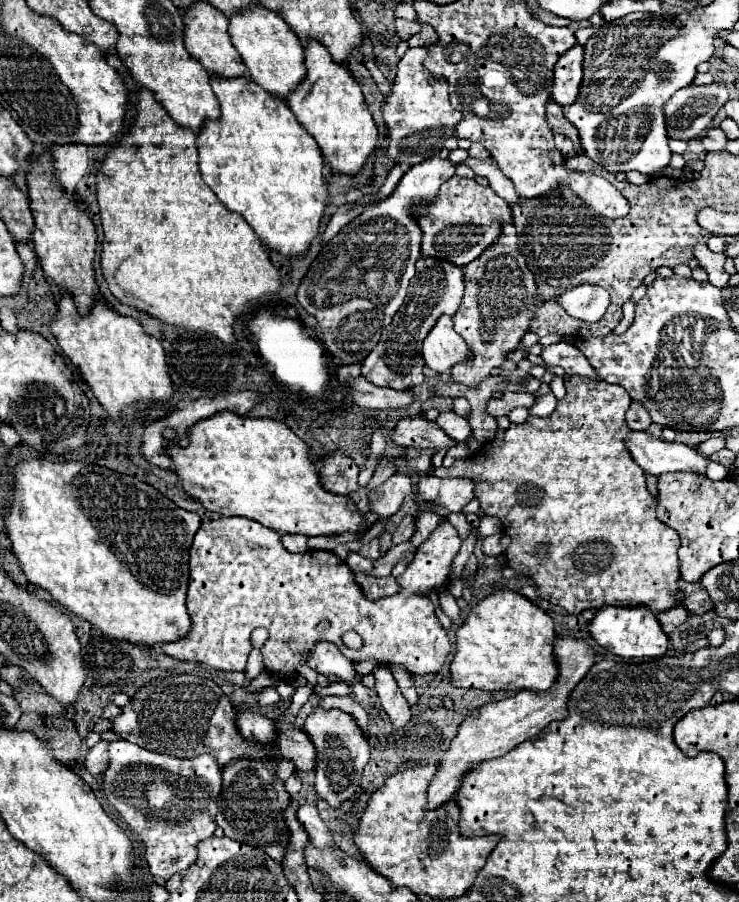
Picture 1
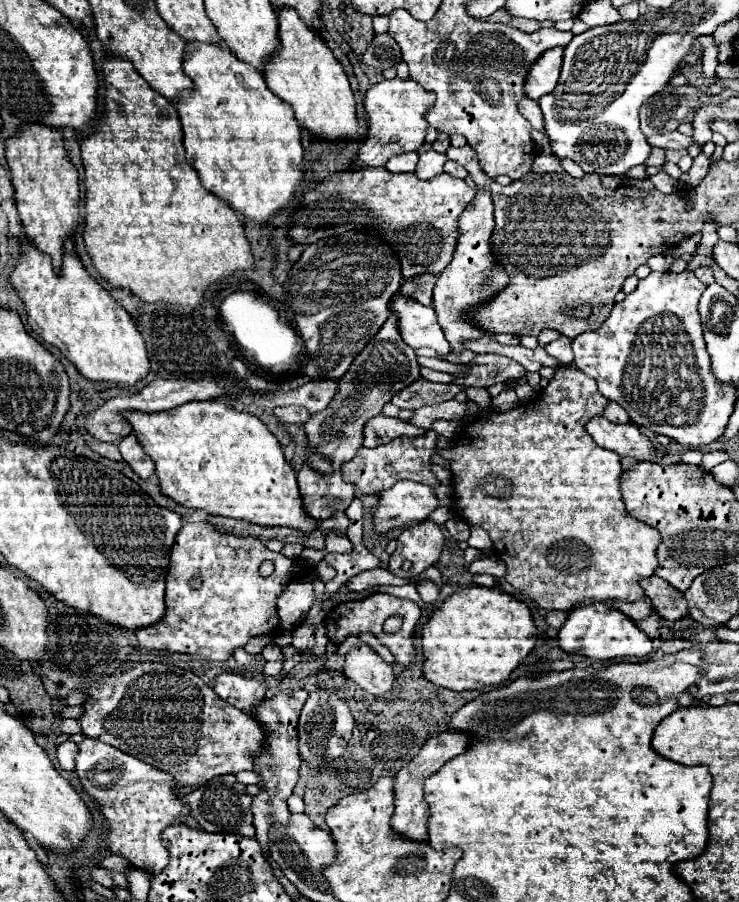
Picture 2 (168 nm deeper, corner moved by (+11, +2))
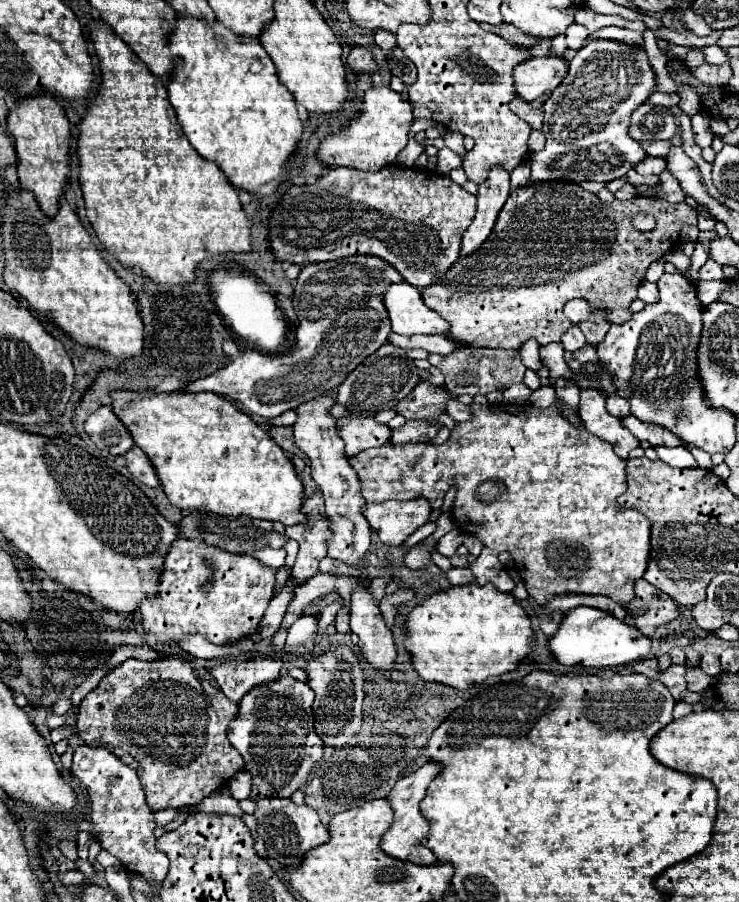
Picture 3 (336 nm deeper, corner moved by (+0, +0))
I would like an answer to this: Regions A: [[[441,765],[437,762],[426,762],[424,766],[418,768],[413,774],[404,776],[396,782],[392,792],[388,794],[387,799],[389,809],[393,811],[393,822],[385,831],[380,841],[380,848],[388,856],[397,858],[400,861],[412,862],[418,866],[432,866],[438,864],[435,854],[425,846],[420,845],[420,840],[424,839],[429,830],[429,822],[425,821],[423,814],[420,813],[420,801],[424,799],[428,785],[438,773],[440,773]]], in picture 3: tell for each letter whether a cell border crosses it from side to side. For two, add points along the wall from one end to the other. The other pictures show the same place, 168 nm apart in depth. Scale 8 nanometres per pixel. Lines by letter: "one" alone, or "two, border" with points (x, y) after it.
A: one

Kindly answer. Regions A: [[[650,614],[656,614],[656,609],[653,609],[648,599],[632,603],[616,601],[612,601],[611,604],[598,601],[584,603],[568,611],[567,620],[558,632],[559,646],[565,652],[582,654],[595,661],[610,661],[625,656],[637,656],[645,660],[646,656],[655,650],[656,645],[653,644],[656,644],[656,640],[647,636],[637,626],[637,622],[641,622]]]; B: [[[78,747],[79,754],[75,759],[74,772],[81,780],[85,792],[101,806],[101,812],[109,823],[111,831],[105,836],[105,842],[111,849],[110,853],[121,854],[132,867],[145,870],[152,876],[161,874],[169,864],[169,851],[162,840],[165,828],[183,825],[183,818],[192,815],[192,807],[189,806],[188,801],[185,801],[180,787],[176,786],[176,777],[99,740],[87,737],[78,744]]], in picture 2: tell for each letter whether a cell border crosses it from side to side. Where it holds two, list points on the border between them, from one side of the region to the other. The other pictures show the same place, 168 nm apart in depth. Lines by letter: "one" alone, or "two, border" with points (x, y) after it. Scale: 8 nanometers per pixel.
A: two, border (610, 604), (620, 609), (636, 623)
B: one

